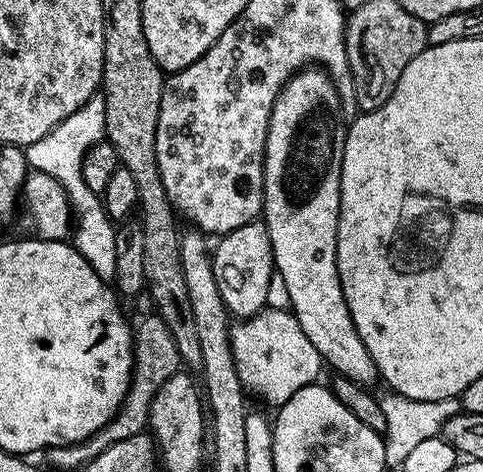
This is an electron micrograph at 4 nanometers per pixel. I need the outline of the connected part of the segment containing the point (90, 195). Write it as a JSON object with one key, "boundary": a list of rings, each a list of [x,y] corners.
{"boundary":[[[96,95],[85,103],[69,119],[57,123],[45,139],[37,139],[37,143],[26,146],[27,164],[31,169],[45,171],[45,175],[53,175],[66,191],[67,198],[71,200],[71,207],[77,220],[73,225],[73,244],[82,257],[87,260],[89,267],[97,271],[102,281],[108,283],[115,280],[114,237],[116,226],[103,209],[100,194],[89,191],[85,187],[85,179],[81,179],[81,163],[87,149],[93,147],[105,137],[105,103],[102,96]]]}

